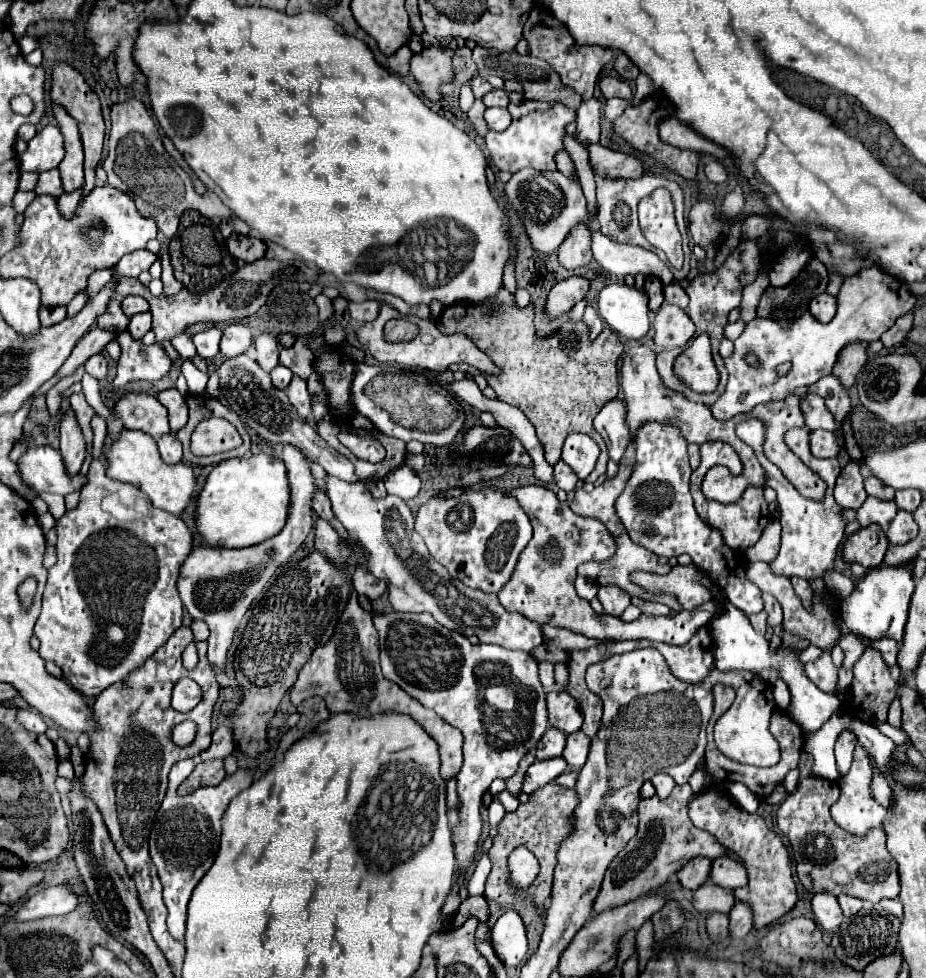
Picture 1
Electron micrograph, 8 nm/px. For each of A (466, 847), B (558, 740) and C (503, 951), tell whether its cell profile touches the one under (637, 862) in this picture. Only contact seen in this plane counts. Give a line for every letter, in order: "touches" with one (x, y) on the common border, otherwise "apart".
A: apart
B: apart
C: apart

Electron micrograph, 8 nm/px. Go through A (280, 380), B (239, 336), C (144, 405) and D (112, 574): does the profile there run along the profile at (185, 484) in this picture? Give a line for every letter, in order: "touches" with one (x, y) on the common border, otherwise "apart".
A: apart
B: apart
C: touches (142, 431)
D: touches (132, 483)

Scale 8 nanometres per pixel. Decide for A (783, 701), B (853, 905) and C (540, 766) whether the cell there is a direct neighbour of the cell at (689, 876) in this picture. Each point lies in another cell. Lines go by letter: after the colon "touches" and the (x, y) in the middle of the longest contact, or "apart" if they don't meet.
A: apart
B: apart
C: apart

